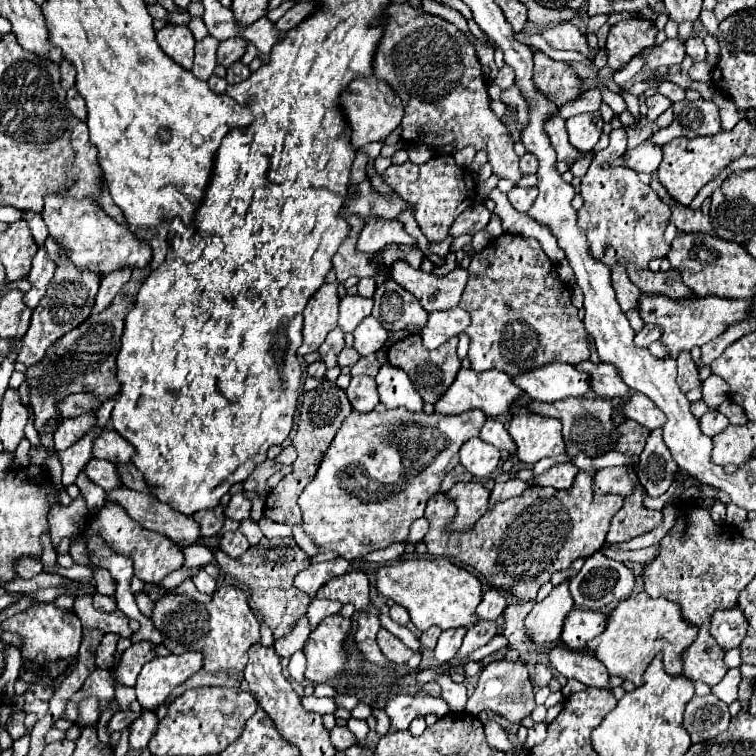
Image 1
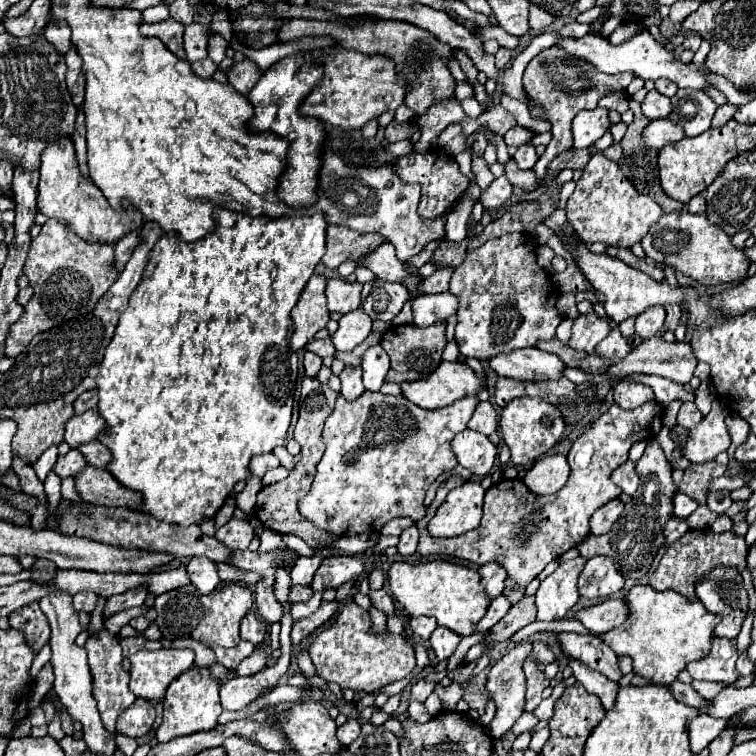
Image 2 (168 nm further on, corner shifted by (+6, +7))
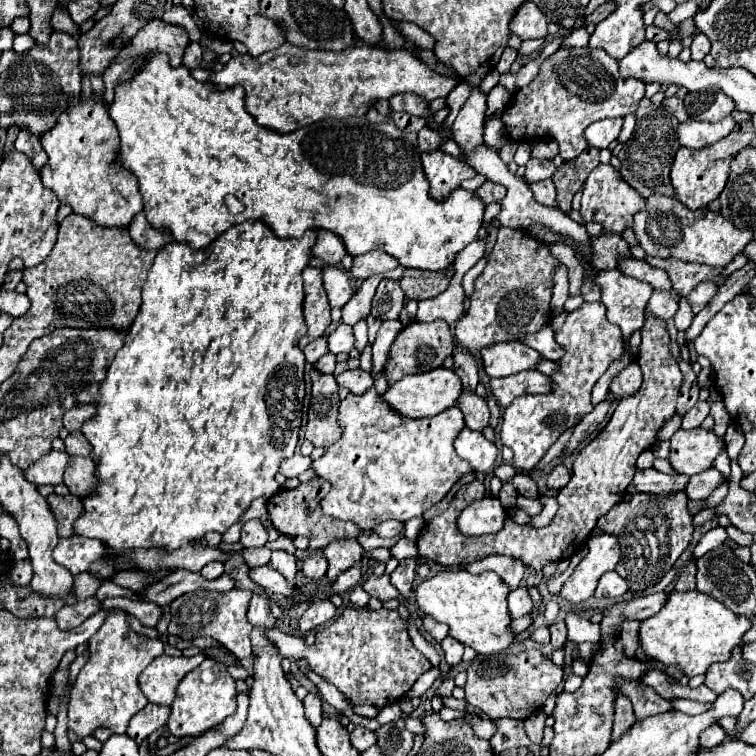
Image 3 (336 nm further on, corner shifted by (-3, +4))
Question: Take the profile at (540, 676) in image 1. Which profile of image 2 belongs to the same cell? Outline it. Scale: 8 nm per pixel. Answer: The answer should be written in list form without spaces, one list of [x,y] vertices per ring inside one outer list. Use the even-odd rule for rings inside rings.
[[[543,640],[533,642],[533,656],[535,656],[535,660],[541,662],[541,664],[549,664],[549,662],[555,660],[555,652],[553,652]]]

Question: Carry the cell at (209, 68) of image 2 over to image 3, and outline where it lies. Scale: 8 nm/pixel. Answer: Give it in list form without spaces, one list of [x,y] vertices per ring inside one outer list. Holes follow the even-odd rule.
[[[190,43],[184,53],[184,65],[188,69],[198,69],[202,65],[202,47],[200,43]]]

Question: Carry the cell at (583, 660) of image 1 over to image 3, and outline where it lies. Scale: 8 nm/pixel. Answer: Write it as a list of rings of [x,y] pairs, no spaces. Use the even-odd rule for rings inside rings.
[[[616,693],[616,701],[614,701],[614,731],[612,731],[612,739],[620,737],[624,731],[630,729],[630,725],[636,721],[634,711],[632,711],[632,703],[628,701],[628,697],[624,697],[622,693]]]

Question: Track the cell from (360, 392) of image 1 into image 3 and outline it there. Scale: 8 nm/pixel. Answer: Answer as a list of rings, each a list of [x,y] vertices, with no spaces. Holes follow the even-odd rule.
[[[348,369],[336,381],[338,381],[340,387],[346,387],[354,395],[362,395],[366,389],[370,389],[374,385],[370,373],[364,371],[364,369],[354,369],[354,371]]]

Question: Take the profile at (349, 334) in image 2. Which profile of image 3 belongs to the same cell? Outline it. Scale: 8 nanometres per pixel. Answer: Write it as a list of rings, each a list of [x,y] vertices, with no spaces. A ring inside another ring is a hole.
[[[340,323],[338,329],[328,337],[328,349],[330,353],[350,353],[354,349],[352,327],[346,323]]]

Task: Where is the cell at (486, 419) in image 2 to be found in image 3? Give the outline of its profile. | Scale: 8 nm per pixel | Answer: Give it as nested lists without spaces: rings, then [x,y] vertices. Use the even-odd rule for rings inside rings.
[[[462,393],[460,401],[458,401],[466,425],[474,431],[482,431],[484,427],[490,425],[490,409],[486,405],[484,399],[480,399],[476,393]]]

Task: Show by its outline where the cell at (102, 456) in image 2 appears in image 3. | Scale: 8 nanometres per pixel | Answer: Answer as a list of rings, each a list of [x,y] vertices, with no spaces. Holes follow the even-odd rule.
[[[70,433],[64,443],[66,443],[66,451],[70,455],[80,455],[80,457],[92,455],[92,445],[88,443],[88,439],[82,433]]]

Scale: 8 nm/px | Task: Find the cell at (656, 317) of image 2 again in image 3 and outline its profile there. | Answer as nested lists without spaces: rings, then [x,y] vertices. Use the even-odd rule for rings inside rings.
[[[654,291],[652,299],[648,301],[648,307],[646,307],[646,313],[654,315],[656,319],[662,319],[662,321],[670,321],[676,311],[678,311],[678,303],[668,293],[658,293],[658,291]]]

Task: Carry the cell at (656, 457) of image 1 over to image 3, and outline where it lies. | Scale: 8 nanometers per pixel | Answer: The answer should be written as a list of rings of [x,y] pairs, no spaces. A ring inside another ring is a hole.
[[[684,491],[672,495],[634,495],[630,503],[618,503],[612,511],[600,517],[596,529],[602,529],[614,535],[620,543],[620,561],[616,573],[626,579],[632,591],[646,591],[656,585],[682,555],[692,539],[692,517],[688,515],[688,497]]]

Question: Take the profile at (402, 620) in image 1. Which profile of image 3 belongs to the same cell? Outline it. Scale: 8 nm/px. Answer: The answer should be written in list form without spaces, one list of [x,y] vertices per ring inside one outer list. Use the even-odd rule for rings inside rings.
[[[370,575],[364,585],[362,585],[372,597],[378,597],[380,601],[388,601],[388,599],[398,599],[398,589],[390,583],[390,577],[388,575],[382,575],[382,577],[374,577]]]

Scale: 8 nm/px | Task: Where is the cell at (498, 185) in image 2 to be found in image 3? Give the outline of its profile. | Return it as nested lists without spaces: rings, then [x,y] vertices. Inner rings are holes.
[[[486,181],[478,191],[476,191],[476,197],[484,203],[484,205],[490,205],[490,203],[500,203],[506,195],[506,189],[504,185],[500,183],[492,183],[492,181]]]

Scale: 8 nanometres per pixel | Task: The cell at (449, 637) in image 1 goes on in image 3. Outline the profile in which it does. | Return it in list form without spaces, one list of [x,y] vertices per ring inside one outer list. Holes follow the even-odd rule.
[[[446,637],[442,643],[444,649],[444,659],[450,663],[450,667],[456,667],[462,663],[462,653],[464,653],[464,645],[460,645],[454,637]]]

